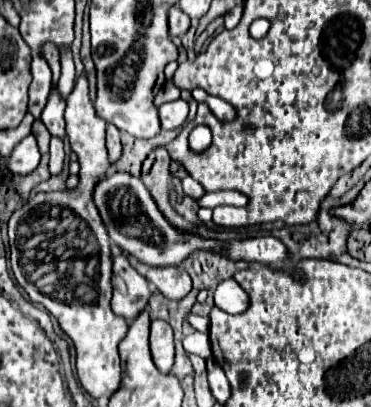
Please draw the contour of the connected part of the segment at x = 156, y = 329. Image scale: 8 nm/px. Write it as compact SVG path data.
M152 320L150 326L150 350L152 360L160 372L170 372L174 364L174 340L172 328L164 320Z

